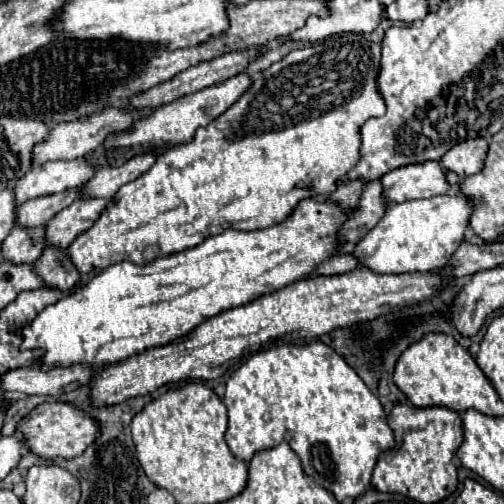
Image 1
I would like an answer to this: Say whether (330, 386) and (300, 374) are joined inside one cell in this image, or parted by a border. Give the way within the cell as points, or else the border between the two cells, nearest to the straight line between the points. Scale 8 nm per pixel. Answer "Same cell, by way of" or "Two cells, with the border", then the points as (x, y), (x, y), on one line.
Same cell, by way of (326, 383)

